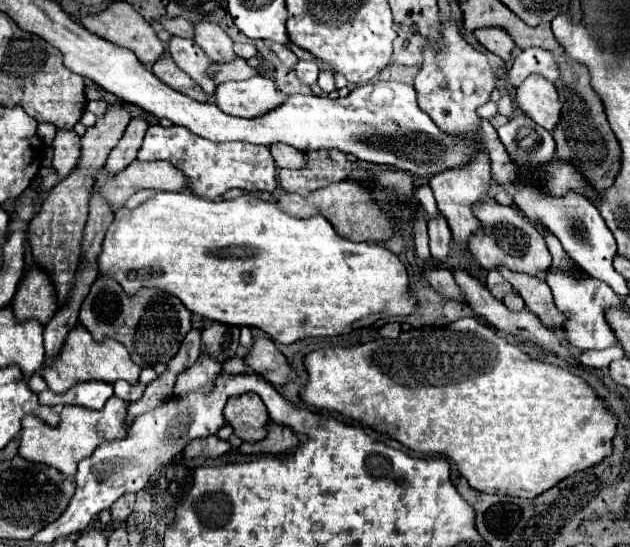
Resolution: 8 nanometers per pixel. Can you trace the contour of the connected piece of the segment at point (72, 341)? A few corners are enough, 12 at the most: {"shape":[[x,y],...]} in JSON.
{"shape":[[77,326],[55,366],[43,366],[49,390],[125,380],[141,368],[113,338],[95,342]]}

